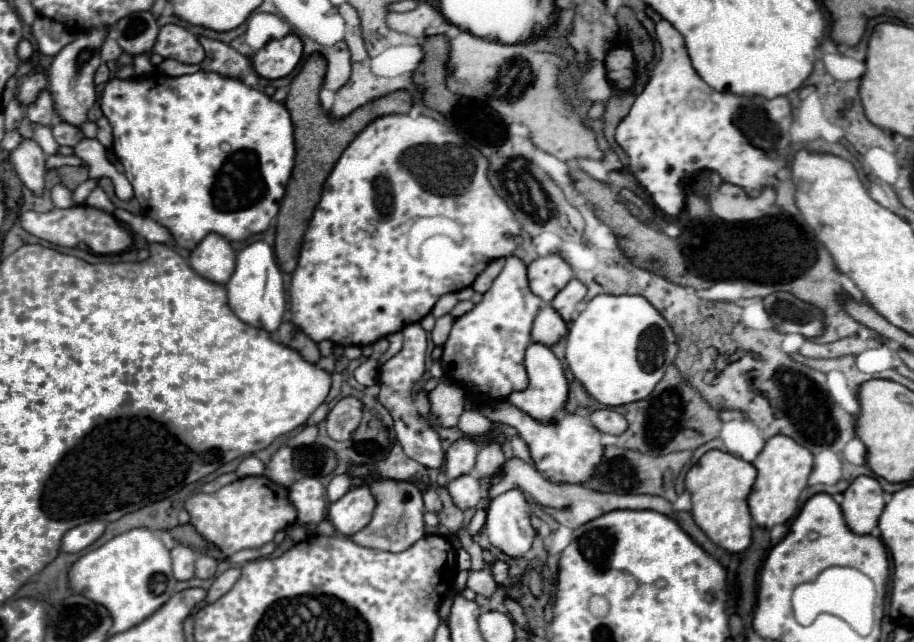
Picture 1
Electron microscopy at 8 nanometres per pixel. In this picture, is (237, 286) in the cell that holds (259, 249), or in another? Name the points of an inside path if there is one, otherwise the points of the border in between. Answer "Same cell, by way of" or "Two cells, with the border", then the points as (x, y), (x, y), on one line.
Same cell, by way of (261, 278), (238, 290)

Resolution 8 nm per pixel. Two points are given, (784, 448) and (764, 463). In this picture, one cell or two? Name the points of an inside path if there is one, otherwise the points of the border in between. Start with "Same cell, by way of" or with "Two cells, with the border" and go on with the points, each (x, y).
Same cell, by way of (772, 451)

